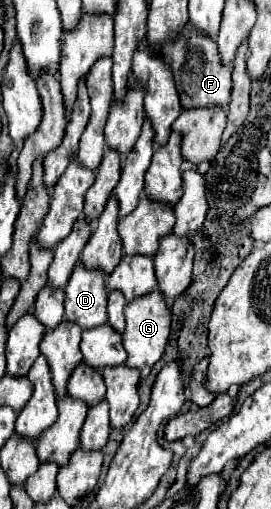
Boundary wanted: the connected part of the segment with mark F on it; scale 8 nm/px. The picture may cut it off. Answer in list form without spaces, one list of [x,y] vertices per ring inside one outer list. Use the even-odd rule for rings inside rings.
[[[189,24],[185,26],[181,38],[165,48],[165,64],[173,72],[173,80],[181,98],[183,110],[193,108],[229,108],[231,96],[231,66],[225,66],[219,58],[215,40],[195,32]]]

